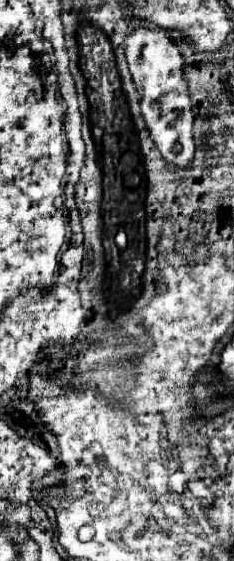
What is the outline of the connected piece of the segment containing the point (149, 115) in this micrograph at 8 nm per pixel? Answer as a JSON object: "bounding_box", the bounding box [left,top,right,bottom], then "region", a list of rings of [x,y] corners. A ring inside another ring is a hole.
{"bounding_box":[126,30,194,170],"region":[[[136,30],[126,40],[126,60],[134,80],[134,86],[140,94],[140,110],[146,122],[146,130],[160,150],[166,164],[178,166],[182,170],[192,166],[194,160],[194,138],[192,138],[192,104],[188,84],[182,78],[182,56],[172,44],[168,32],[162,30]]]}

